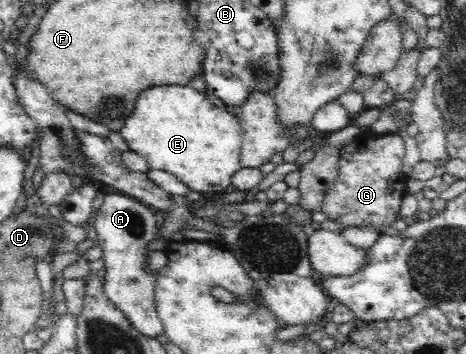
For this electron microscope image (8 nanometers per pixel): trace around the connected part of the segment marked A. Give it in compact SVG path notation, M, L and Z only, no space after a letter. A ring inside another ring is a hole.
M105 193L103 203L94 218L94 227L97 231L99 246L103 251L105 270L107 270L103 288L108 298L122 310L123 314L126 314L131 324L141 334L149 338L163 334L163 323L155 313L153 282L155 282L156 273L147 273L143 265L149 254L146 250L147 244L156 240L158 232L154 210L127 194Z

